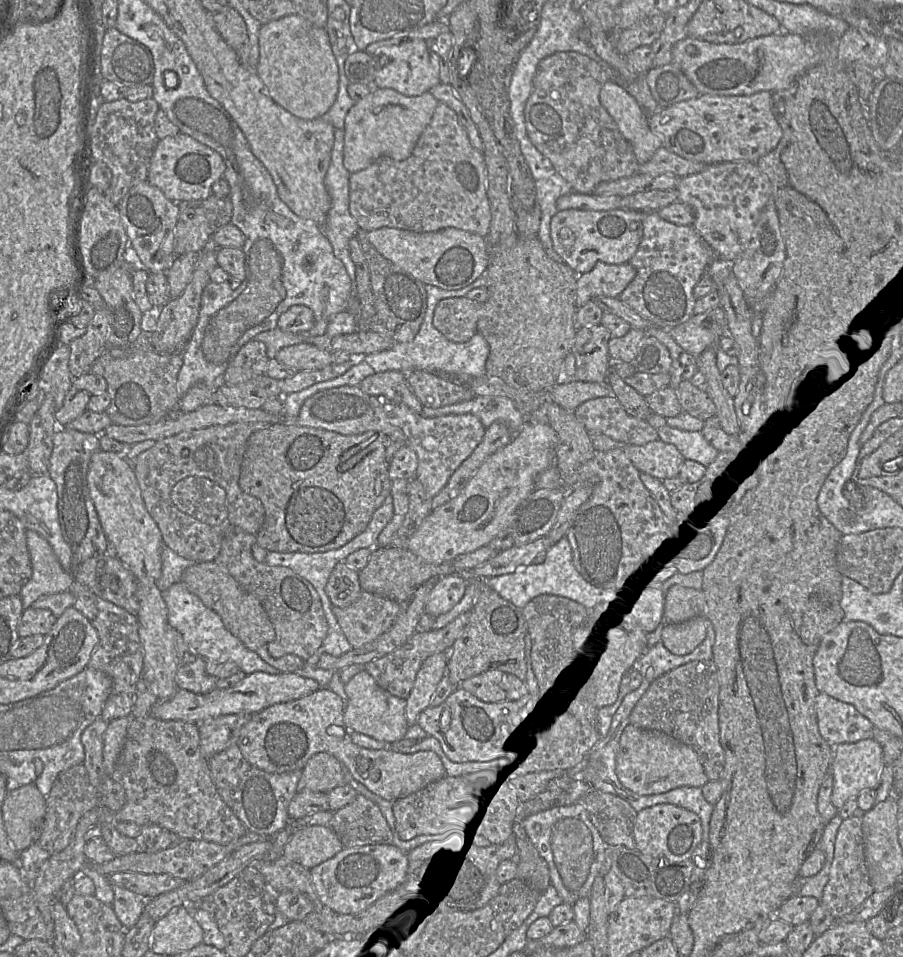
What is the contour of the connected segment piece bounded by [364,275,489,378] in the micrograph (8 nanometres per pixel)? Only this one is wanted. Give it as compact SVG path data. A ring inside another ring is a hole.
M480 276L471 284L459 290L444 290L439 287L425 284L426 311L419 331L410 342L395 343L389 349L364 356L364 360L375 372L397 370L408 373L413 370L422 370L445 377L481 377L485 375L486 361L489 355L489 345L483 336L475 333L464 343L456 343L446 339L434 326L433 314L438 302L445 298L465 297L469 291L477 287L486 287L487 278Z

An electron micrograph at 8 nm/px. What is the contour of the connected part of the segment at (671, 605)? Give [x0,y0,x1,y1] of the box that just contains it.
[664,588,706,624]

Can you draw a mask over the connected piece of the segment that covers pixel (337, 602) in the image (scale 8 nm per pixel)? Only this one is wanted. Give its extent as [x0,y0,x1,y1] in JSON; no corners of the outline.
[325,562,361,608]

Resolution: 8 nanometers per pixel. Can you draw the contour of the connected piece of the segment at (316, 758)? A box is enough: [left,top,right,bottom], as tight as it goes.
[297,752,345,794]

